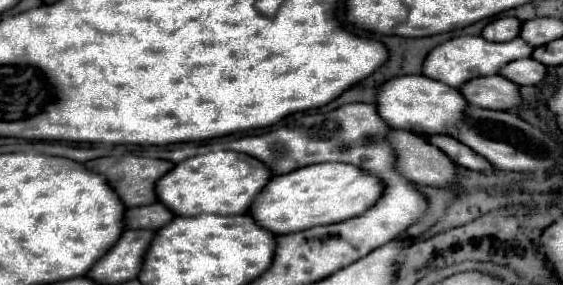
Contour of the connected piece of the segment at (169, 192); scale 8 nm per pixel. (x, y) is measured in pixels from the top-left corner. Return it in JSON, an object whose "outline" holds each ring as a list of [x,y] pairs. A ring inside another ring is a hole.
{"outline":[[[214,151],[190,157],[174,169],[170,169],[156,183],[156,197],[164,203],[174,215],[194,217],[202,213],[214,215],[238,215],[246,213],[260,189],[270,181],[272,173],[258,159],[246,157],[244,153],[234,151]]]}

